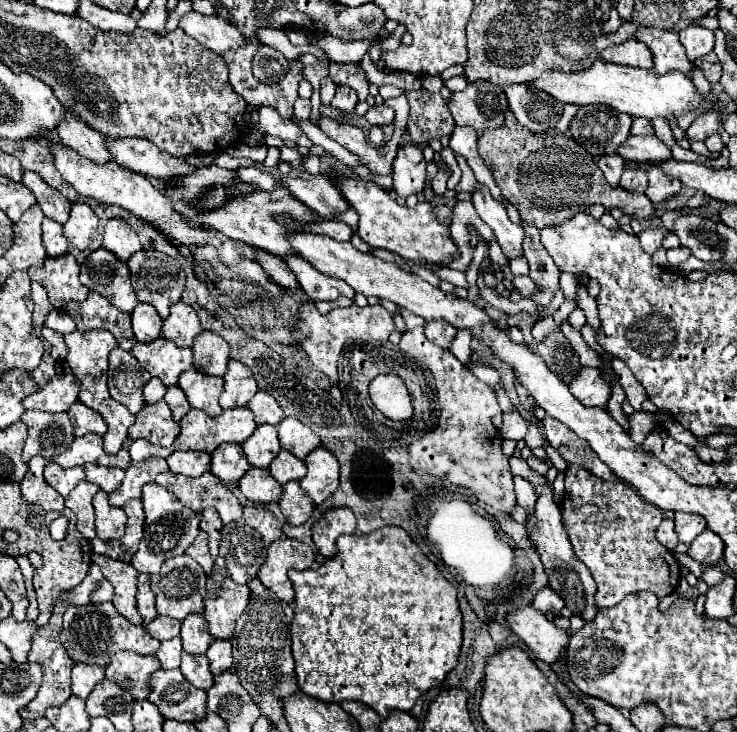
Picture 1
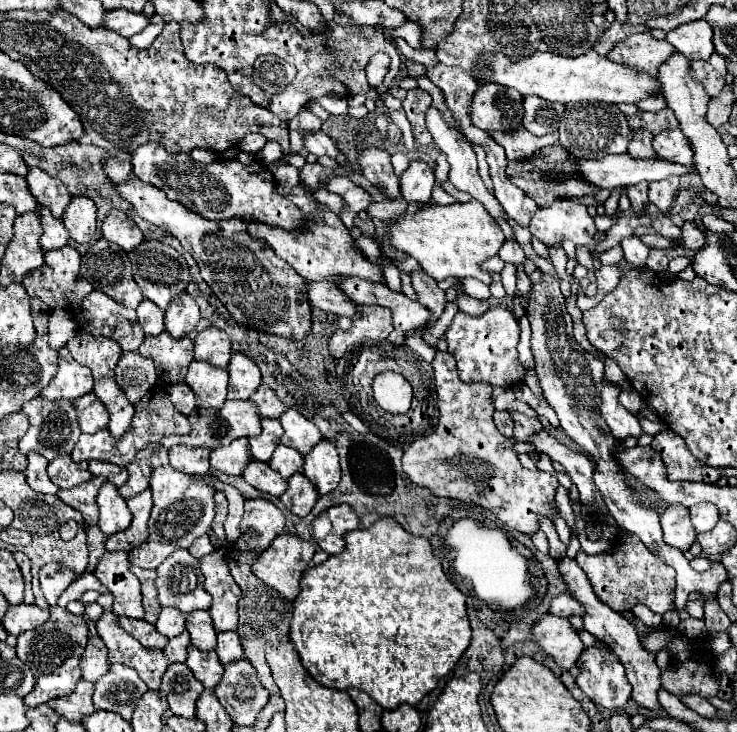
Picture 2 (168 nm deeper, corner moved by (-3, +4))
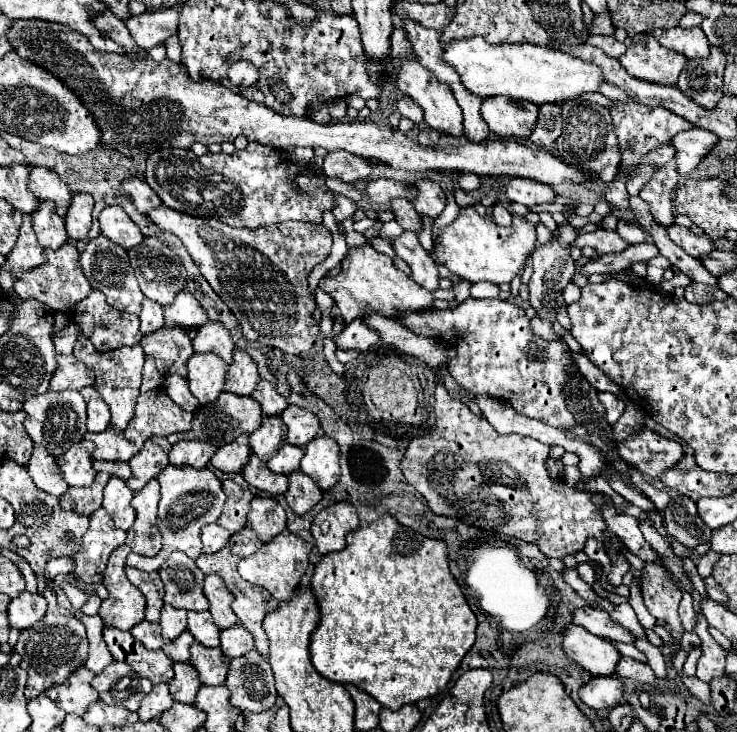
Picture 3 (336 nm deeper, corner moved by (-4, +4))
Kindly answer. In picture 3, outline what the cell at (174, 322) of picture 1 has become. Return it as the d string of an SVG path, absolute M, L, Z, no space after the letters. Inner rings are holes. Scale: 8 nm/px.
M187 291L179 293L179 297L175 297L175 301L169 307L165 307L165 325L167 327L189 329L189 327L201 327L207 321L209 319L207 319L205 309Z

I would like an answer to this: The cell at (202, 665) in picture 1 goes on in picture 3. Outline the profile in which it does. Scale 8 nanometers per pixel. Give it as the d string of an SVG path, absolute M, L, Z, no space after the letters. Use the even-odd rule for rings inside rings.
M201 643L191 645L191 665L197 669L203 685L221 685L225 683L227 671L229 671L229 657L217 647L205 647Z

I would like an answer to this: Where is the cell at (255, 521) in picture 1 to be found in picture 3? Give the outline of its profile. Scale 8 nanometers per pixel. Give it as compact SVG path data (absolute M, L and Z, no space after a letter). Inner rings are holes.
M255 497L251 501L247 527L255 529L259 539L263 543L267 543L275 535L285 531L285 527L287 527L285 509L273 497Z

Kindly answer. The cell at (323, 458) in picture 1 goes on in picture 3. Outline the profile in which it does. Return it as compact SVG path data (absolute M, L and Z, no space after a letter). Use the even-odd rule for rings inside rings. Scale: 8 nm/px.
M317 435L305 447L305 457L301 459L301 471L307 473L323 491L331 489L339 477L339 445L327 437Z

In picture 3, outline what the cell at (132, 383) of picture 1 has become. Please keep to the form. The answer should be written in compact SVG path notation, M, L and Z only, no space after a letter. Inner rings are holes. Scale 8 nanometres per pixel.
M147 357L145 367L143 367L143 383L141 383L141 391L143 391L143 393L145 393L145 391L151 391L151 389L163 385L163 381L165 381L165 377L159 375L159 371L157 371L157 367L155 367L155 361L151 361L151 357Z

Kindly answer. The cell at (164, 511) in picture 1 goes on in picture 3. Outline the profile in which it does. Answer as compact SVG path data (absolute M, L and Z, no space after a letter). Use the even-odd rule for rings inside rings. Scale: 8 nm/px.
M167 465L159 473L157 479L159 479L159 485L161 485L157 525L159 525L159 531L163 535L163 549L155 557L141 557L141 555L129 553L127 561L125 561L125 567L133 567L133 569L139 569L139 571L157 571L173 551L183 551L191 559L197 559L201 555L199 531L201 531L203 525L215 523L219 519L223 503L225 503L225 493L221 489L221 481L207 467L195 469L195 467Z

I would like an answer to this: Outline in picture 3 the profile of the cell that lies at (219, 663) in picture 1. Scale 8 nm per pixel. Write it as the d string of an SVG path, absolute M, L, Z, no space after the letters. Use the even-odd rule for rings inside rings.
M233 625L221 631L221 649L227 657L241 657L255 647L253 635L243 625Z

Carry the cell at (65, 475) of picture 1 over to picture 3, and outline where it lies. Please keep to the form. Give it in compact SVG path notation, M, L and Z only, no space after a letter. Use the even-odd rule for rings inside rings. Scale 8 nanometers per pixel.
M81 439L79 443L71 445L61 457L57 457L57 463L61 467L63 479L73 485L73 487L85 487L91 485L95 479L95 469L93 469L93 457L91 451L95 451L95 445L91 441Z

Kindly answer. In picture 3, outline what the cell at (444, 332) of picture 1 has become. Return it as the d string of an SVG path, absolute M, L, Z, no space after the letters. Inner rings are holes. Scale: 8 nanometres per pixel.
M403 231L399 237L391 239L397 257L401 257L411 267L411 277L421 287L433 291L439 287L439 271L435 261L425 253L419 237L411 231Z

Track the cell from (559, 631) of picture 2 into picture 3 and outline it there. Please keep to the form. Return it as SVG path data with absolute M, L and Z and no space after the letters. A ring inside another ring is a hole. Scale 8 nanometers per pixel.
M569 625L563 633L565 653L593 677L609 677L621 659L621 653L607 639L591 635L579 625Z

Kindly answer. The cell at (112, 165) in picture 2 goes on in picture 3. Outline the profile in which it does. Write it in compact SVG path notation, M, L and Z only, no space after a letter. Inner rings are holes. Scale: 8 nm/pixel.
M139 177L123 181L123 189L127 191L127 195L131 197L133 205L139 209L141 215L147 215L151 209L157 209L161 205L159 197L155 197L155 193L151 193L151 187Z

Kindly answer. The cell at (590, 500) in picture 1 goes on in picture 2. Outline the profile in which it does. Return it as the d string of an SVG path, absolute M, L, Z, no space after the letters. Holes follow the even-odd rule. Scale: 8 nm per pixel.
M618 533L608 543L608 549L598 555L586 555L584 551L578 551L576 561L592 581L598 599L618 613L628 611L634 605L642 603L650 607L654 613L662 615L670 609L674 601L674 591L676 591L674 569L670 569L666 561L658 559L656 553L650 553L650 549L646 549L646 545L642 545L642 541L638 541L638 537L634 537L632 533L626 535Z

